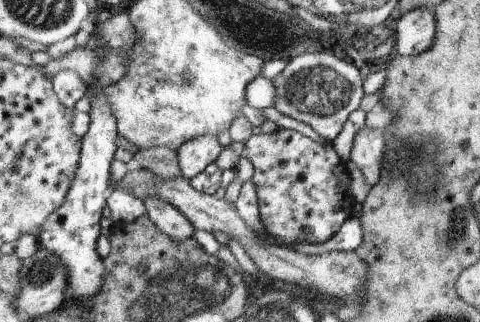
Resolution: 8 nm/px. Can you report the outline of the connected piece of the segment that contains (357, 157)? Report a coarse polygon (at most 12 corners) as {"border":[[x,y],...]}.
{"border":[[382,128],[356,134],[350,161],[368,186],[379,182]]}

